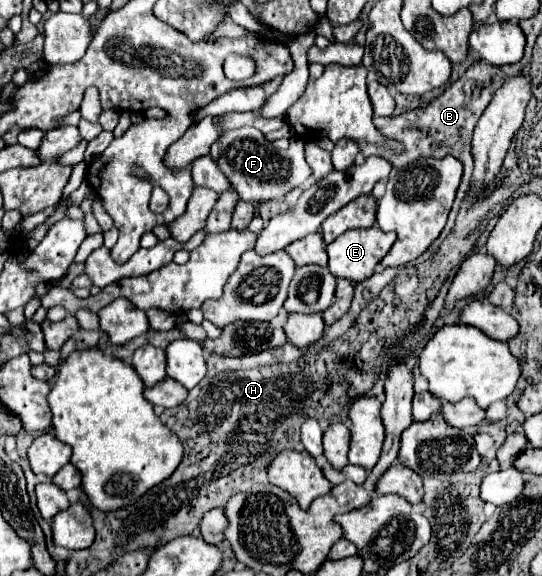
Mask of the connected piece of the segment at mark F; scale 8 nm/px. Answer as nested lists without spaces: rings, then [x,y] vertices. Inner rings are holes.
[[[250,126],[222,132],[220,140],[212,144],[210,156],[232,184],[232,190],[236,190],[242,200],[250,200],[250,202],[264,202],[276,196],[286,196],[290,190],[300,186],[312,174],[308,162],[304,160],[302,138],[292,138],[288,150],[278,150],[272,146],[272,142],[264,138],[260,130]]]

